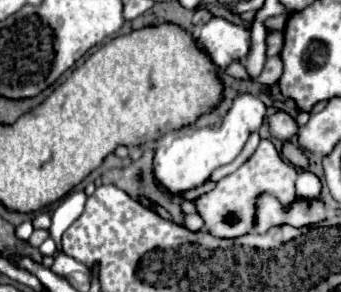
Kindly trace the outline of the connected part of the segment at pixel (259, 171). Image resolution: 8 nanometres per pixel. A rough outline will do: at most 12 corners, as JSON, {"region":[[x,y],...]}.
{"region":[[270,140],[196,198],[204,230],[254,230],[256,200],[296,200],[296,168]]}

